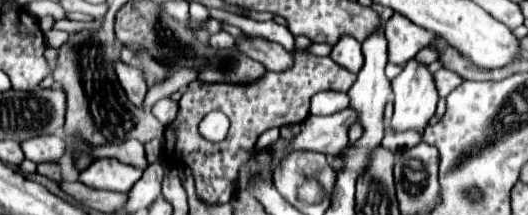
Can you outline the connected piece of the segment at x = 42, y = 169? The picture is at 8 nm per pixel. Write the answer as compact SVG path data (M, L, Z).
M43 162L37 164L37 172L43 176L49 176L53 180L61 180L61 172L59 172L59 164L57 162Z

